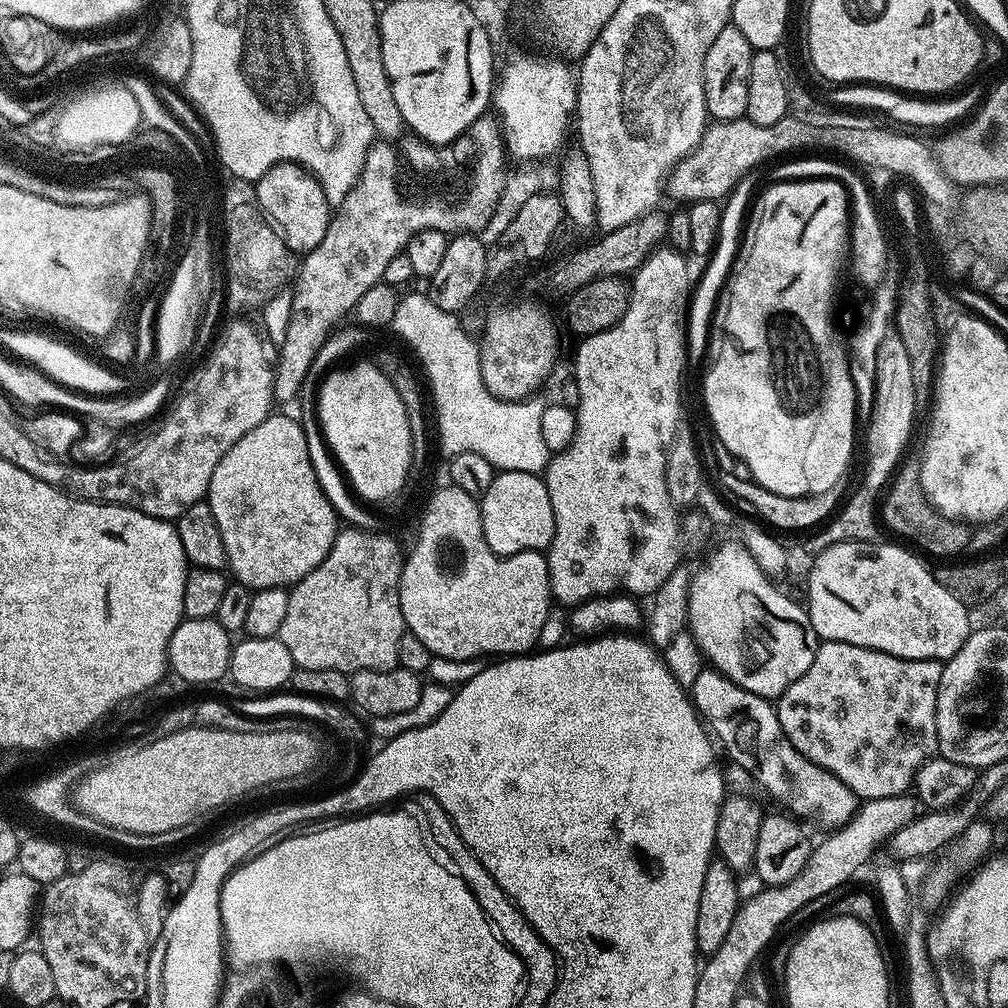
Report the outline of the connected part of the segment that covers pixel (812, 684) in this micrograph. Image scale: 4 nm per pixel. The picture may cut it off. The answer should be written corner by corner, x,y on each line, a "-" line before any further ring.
837,640
823,641
810,670
775,701
778,720
798,753
837,776
861,801
905,795
917,770
937,755
936,699
944,664
939,660
907,660

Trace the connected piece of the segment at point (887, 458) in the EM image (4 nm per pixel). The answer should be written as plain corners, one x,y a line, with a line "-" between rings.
885,327
881,333
882,340
876,350
873,406
869,422
864,427
866,434
864,436
863,433
862,436
862,444
865,444
868,454
864,474
856,490
849,499
845,499
833,518
818,531
809,533
806,540
804,538
801,541
801,551
804,550
810,558
815,558
822,550
840,541
871,543
879,537
878,501
906,454
904,452
912,434
914,416
918,414
913,370
910,367
910,358
907,357
906,346
903,345
895,327

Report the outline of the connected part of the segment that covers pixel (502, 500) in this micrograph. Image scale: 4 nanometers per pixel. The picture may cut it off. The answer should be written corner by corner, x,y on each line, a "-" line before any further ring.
497,471
493,475
490,482
490,490
486,490
484,495
479,497
480,501
480,517
482,518
482,530
486,542
490,546
490,550
499,557
509,557
518,552
544,552
550,546
550,542
554,538
554,506
550,506
550,494
546,490
543,479
534,472
501,472

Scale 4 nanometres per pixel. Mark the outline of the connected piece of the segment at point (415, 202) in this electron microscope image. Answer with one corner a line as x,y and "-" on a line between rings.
485,114
479,116
467,130
454,142
449,144
425,144
419,138
412,138
405,152
399,152
392,142
376,142
368,151
368,157
364,163
362,174
358,178
358,182
354,186
354,190
350,190
350,194
346,194
346,198
335,209
331,222
326,230
326,238
322,238
322,242
318,242
318,246
314,246
314,250
310,250
299,261
298,271
294,277
294,289
291,293
292,309
290,310
289,325
286,327
286,338
278,345
278,359
276,365
276,381
274,382
274,390
276,391
275,399
292,400
295,396
301,395
301,388
306,382
306,376
310,370
311,363
314,362
315,355
318,350
326,342
328,335
334,328
343,321
343,316
353,311
359,299
374,285
381,283
384,278
386,266
390,263
390,258
394,258
394,254
405,251
407,249
410,238
414,238
414,234
418,234
422,230
442,230
449,234
480,234
491,220
494,214
496,204
499,202
500,195
503,192
506,179
506,171
504,172
504,160
506,161
506,141
502,135
500,121
495,115

